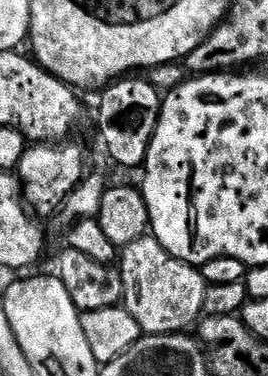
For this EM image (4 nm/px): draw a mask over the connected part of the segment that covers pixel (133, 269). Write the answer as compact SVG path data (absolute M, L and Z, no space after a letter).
M152 236L139 237L127 244L119 254L123 284L123 306L145 334L180 334L202 317L207 283L239 282L246 277L244 262L234 258L216 258L205 263L203 273L190 262L179 260Z

